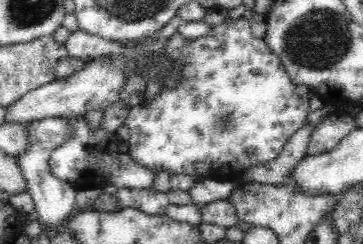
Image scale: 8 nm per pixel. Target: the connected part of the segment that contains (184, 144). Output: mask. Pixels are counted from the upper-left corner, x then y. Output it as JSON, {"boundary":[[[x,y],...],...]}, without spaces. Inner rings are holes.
{"boundary":[[[241,17],[237,19],[229,19],[222,25],[214,26],[209,36],[190,40],[183,44],[180,53],[180,62],[182,62],[182,75],[178,80],[178,85],[174,89],[163,89],[151,104],[141,104],[137,107],[129,108],[126,126],[130,132],[130,140],[127,142],[130,157],[137,163],[141,164],[149,171],[157,174],[159,171],[167,170],[172,176],[177,174],[185,174],[189,177],[207,177],[207,179],[217,181],[235,181],[239,176],[239,172],[246,170],[251,166],[263,164],[263,162],[274,160],[283,146],[287,144],[293,134],[296,134],[305,126],[305,120],[309,112],[309,101],[300,98],[295,94],[295,85],[291,82],[289,75],[285,72],[285,67],[279,62],[279,58],[275,57],[275,53],[271,53],[271,49],[267,47],[267,43],[263,39],[258,39],[251,35],[250,23],[247,19]]]}

